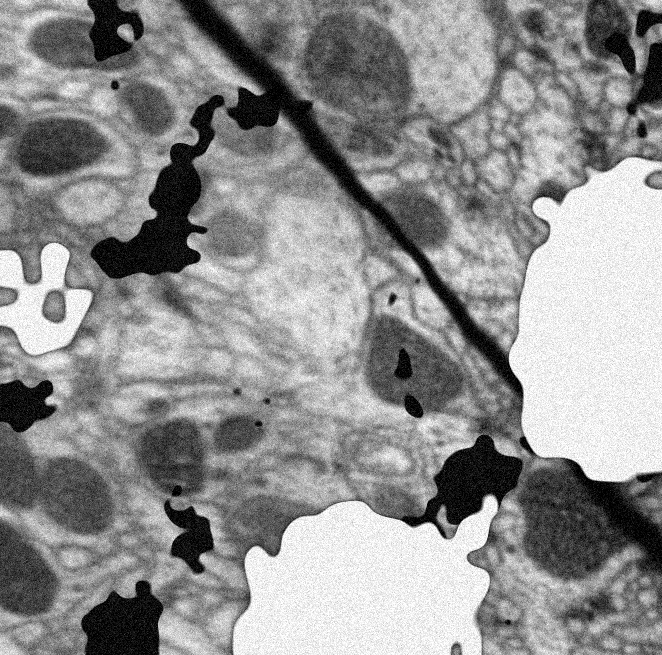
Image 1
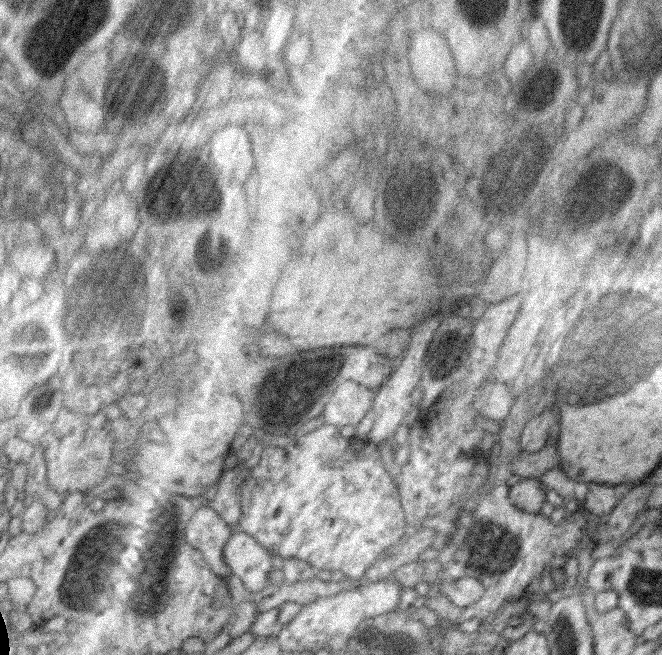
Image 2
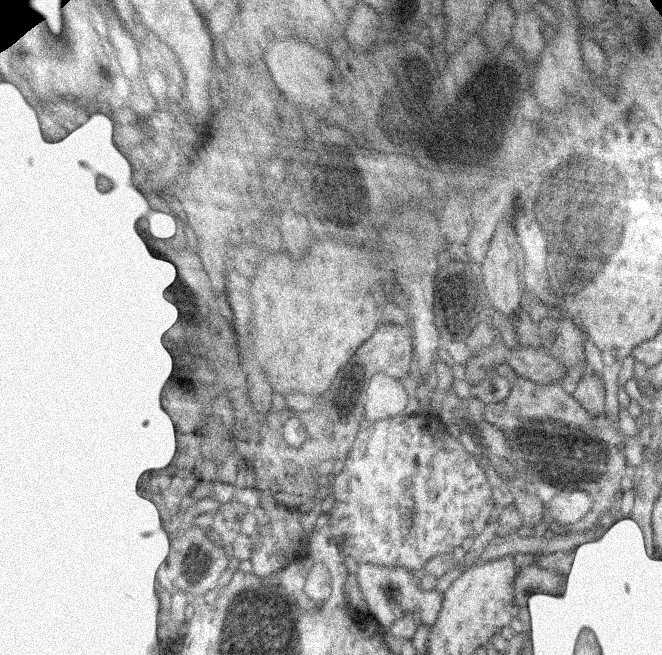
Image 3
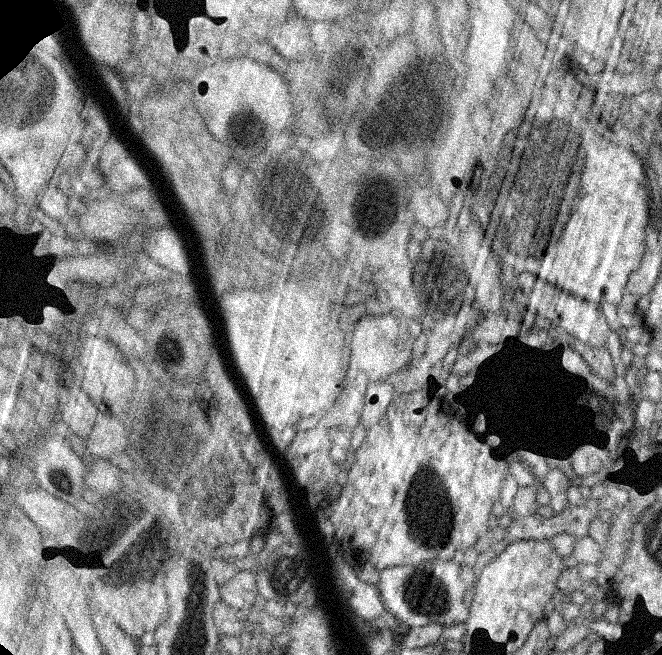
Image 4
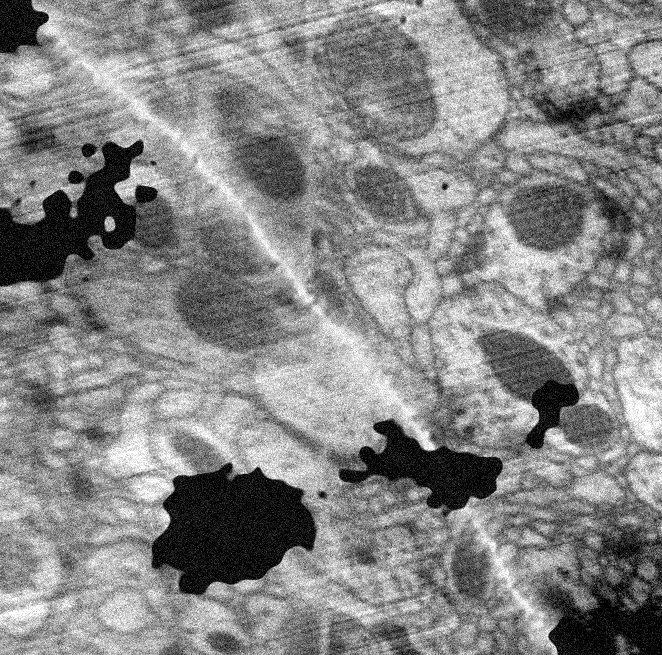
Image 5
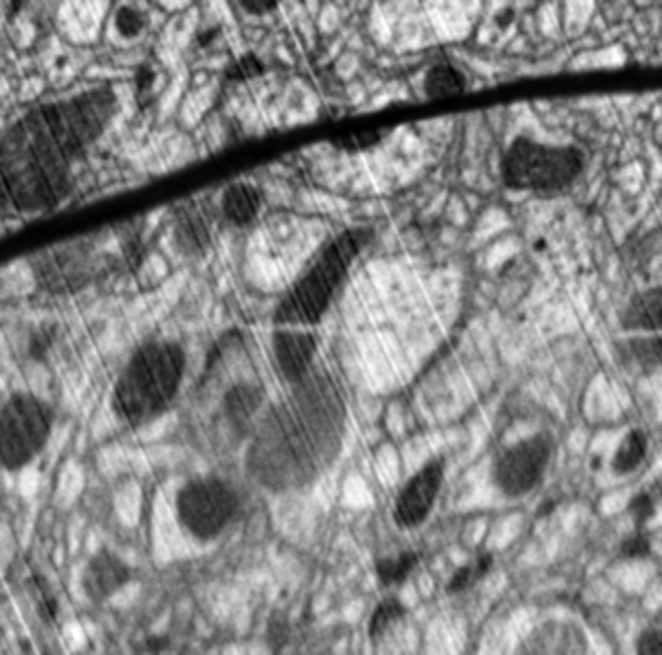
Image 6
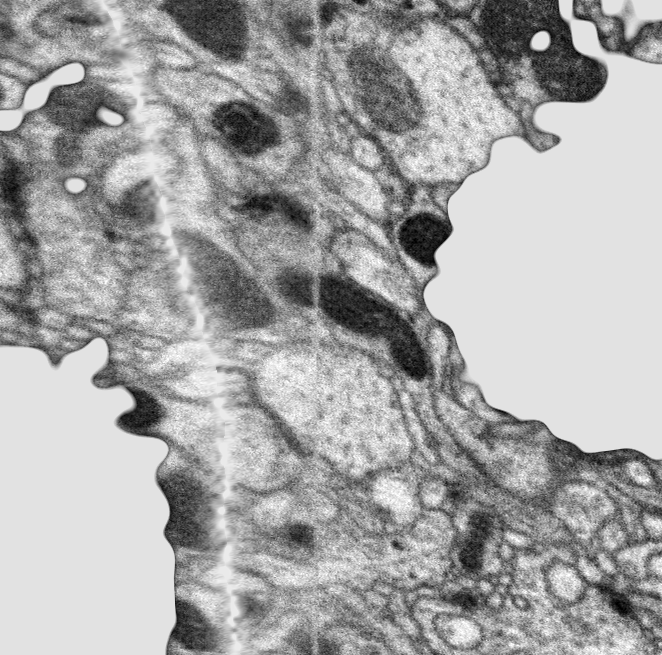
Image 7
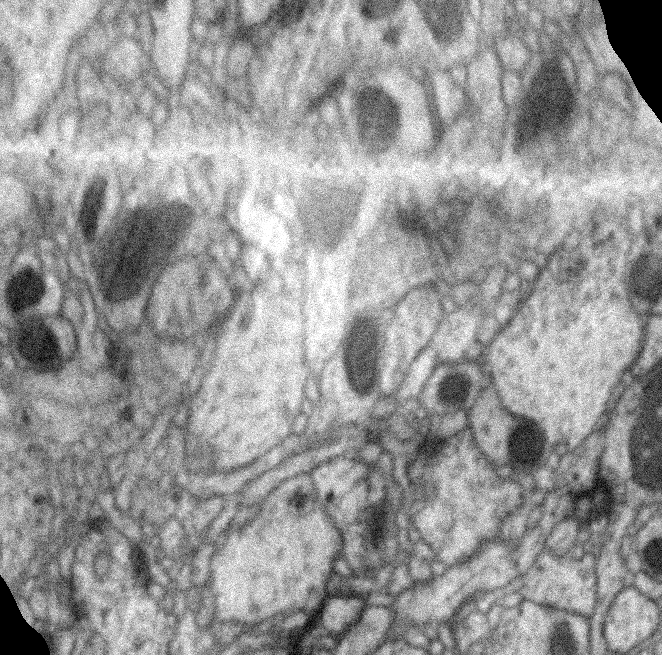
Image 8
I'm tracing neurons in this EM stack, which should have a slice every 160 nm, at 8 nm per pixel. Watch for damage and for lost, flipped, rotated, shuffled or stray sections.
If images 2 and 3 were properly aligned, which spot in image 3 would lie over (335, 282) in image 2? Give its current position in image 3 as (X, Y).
(313, 299)

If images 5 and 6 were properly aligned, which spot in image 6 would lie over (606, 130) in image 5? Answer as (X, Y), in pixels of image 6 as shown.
(150, 72)

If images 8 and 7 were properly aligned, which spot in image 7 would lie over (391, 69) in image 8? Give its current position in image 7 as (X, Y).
(123, 171)

